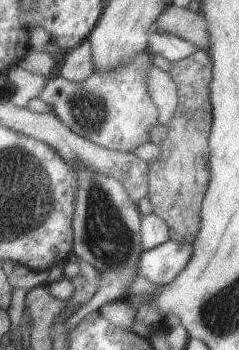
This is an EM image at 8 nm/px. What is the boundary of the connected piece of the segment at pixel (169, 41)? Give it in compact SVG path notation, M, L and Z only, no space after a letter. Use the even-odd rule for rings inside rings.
M153 30L148 33L148 51L150 54L162 55L171 62L176 62L186 58L197 51L197 47L183 38Z

